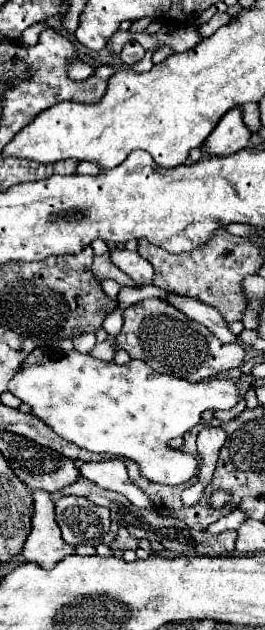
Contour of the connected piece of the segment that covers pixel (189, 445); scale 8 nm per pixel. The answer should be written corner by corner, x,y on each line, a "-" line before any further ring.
199,423
199,425
195,425
191,431
187,431
187,435
183,437
185,439
185,445
181,447
181,449
185,449
187,453
193,453
197,459
199,459
199,453
197,453
197,445
195,445
195,437
197,437
197,431
201,429
201,425
205,425
205,423

